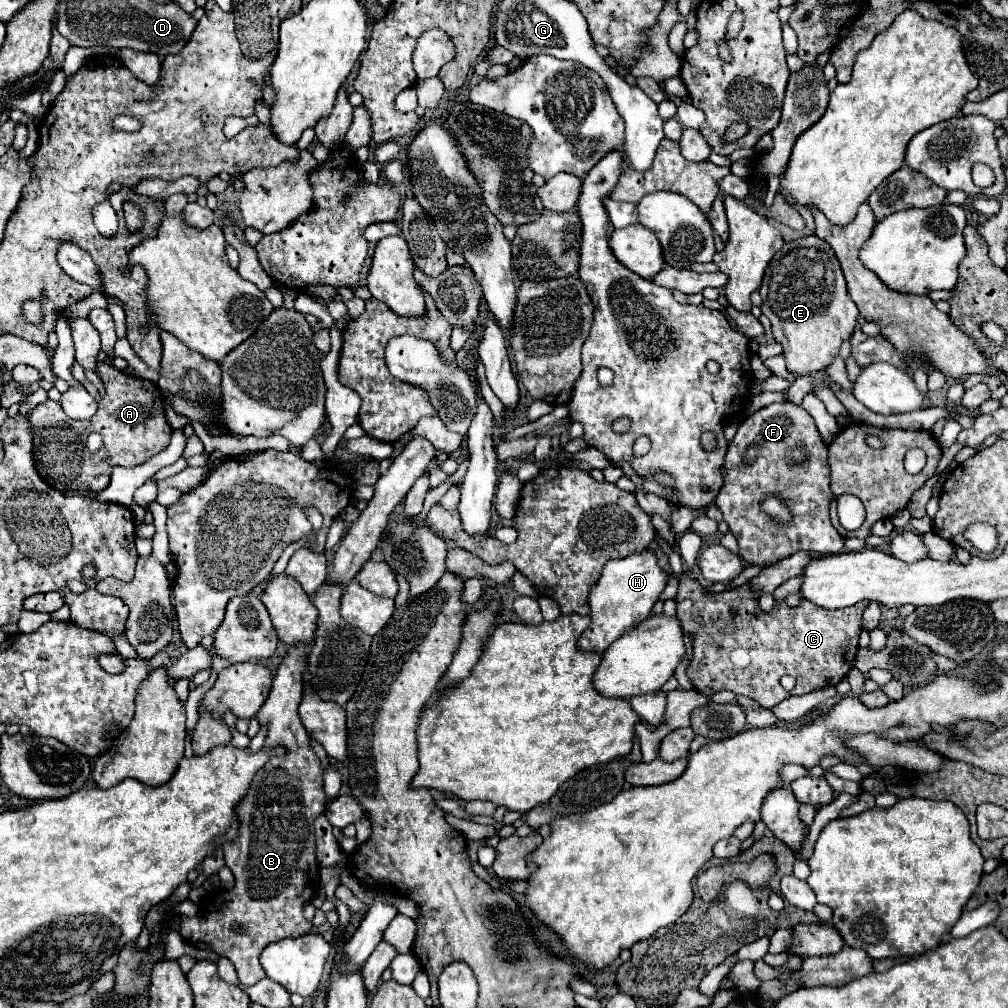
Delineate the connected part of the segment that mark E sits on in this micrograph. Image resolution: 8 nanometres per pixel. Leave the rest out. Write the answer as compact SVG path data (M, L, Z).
M815 234L783 244L765 270L759 294L763 298L761 310L773 326L773 338L783 346L787 370L797 376L831 366L841 344L857 328L859 310L847 294L839 260L831 246Z

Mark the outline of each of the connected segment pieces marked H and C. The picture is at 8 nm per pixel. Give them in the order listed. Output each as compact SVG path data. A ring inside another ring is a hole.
M649 548L621 560L609 560L599 580L591 586L589 592L591 624L577 640L577 648L583 652L603 654L611 646L611 642L615 642L621 634L629 632L649 616L653 604L659 600L659 594L663 592L665 586L667 586L667 574L661 572L657 556Z
M681 574L679 590L675 596L677 602L677 620L685 634L693 640L693 658L687 668L687 676L693 682L695 690L713 696L719 690L731 690L735 694L755 700L761 708L773 708L789 696L803 696L827 686L837 686L853 668L859 634L861 634L861 614L867 608L867 602L859 602L841 610L825 610L809 600L803 600L797 608L789 608L785 602L775 604L773 612L767 614L759 608L753 590L749 584L725 590L721 594L707 592L697 580ZM731 608L737 608L737 614L731 614ZM781 676L793 676L797 680L795 688L787 692L779 680Z

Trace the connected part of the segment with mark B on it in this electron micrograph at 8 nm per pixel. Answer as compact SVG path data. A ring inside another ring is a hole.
M297 644L287 650L287 656L283 664L279 666L275 678L273 678L273 688L269 692L269 698L257 712L257 720L261 726L267 728L267 738L263 748L275 748L283 746L287 750L285 756L273 756L253 778L247 796L237 804L235 814L239 820L239 836L233 842L223 844L223 856L227 868L235 876L235 886L231 890L219 890L209 896L209 900L203 906L203 918L197 916L181 916L179 924L179 934L197 950L211 950L217 956L229 958L237 970L239 982L243 988L249 988L257 984L261 978L265 978L263 966L259 962L261 950L277 940L289 938L289 936L303 936L313 930L313 924L305 920L303 916L303 906L309 904L309 900L315 894L315 874L317 874L317 860L315 860L315 818L323 814L325 806L329 804L329 796L323 792L323 768L319 758L309 746L309 736L299 720L297 708L301 702L303 686L303 670L305 670L305 660L307 660L309 648L305 644ZM231 922L241 922L247 930L245 932L235 932L231 928Z

